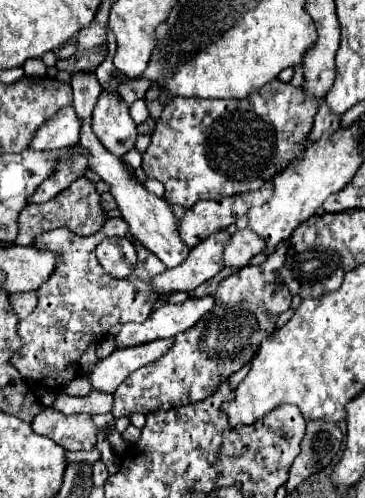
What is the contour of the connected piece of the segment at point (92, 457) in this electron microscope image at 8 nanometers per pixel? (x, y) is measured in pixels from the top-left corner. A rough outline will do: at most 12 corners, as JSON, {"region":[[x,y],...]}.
{"region":[[100,451],[66,453],[66,461],[86,461],[96,463]]}

